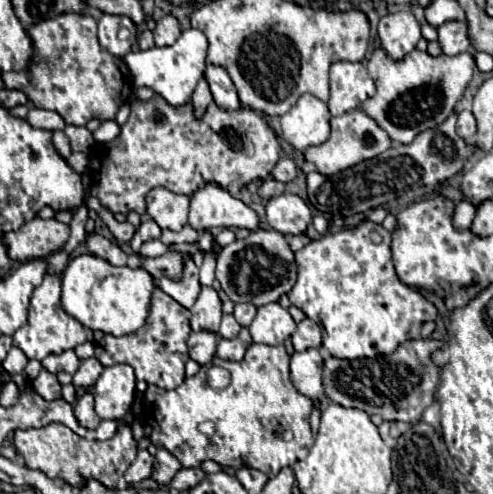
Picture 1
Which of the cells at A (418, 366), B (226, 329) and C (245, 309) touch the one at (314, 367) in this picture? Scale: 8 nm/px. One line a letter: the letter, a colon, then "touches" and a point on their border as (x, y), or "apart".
A: touches (322, 375)
B: apart
C: apart

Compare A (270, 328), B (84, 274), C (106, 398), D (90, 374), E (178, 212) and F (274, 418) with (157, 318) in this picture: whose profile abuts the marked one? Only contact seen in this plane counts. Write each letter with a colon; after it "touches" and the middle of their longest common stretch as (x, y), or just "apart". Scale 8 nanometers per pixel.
A: apart
B: touches (144, 321)
C: touches (126, 364)
D: touches (99, 361)
E: apart
F: touches (167, 389)

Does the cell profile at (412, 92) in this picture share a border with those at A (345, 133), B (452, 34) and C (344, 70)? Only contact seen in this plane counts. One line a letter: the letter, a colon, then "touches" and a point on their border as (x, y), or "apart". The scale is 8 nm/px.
A: touches (378, 124)
B: touches (456, 54)
C: touches (375, 89)

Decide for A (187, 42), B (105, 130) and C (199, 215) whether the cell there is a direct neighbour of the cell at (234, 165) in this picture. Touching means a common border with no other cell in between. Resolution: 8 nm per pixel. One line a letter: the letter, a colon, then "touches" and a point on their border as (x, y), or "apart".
A: touches (169, 102)
B: touches (112, 139)
C: touches (207, 184)

